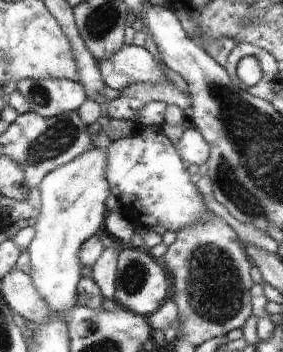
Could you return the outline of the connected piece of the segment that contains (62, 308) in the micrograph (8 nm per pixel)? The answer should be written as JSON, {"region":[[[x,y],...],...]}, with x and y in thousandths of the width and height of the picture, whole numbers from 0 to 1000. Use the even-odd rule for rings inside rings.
{"region":[[[360,378],[350,386],[350,403],[322,409],[322,420],[300,438],[272,443],[265,455],[223,466],[219,474],[194,477],[177,497],[163,500],[138,534],[145,591],[117,639],[124,653],[117,682],[92,707],[110,767],[99,781],[117,801],[117,818],[166,858],[173,881],[201,886],[208,898],[223,898],[223,886],[237,886],[244,875],[276,864],[276,807],[290,798],[290,744],[279,741],[290,699],[329,665],[343,665],[378,602],[371,568],[392,545],[385,545],[385,517],[371,500],[371,472],[378,472],[378,420],[396,398]]]}

